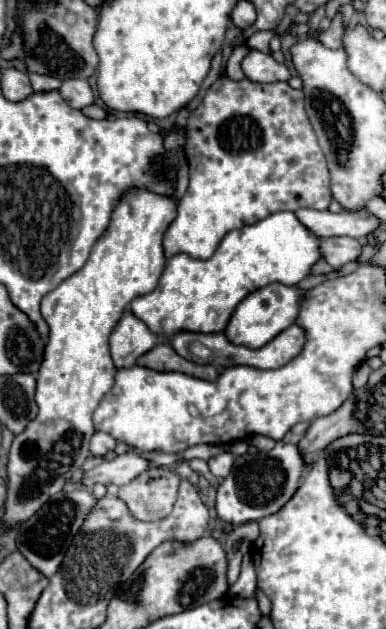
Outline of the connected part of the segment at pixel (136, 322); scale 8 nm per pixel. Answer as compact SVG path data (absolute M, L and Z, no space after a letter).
M124 311L118 325L110 335L112 361L116 367L134 367L136 359L148 353L156 343L158 335L148 329L132 311Z

